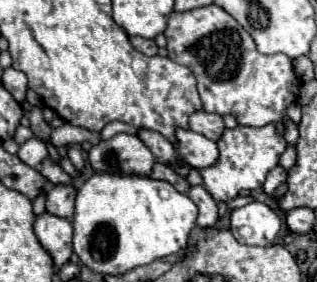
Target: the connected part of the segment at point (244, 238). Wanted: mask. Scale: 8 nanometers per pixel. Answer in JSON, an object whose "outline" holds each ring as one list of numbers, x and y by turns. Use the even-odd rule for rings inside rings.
{"outline":[[251,201,231,211,231,233,245,245,271,245,281,229,279,215,265,203]]}

